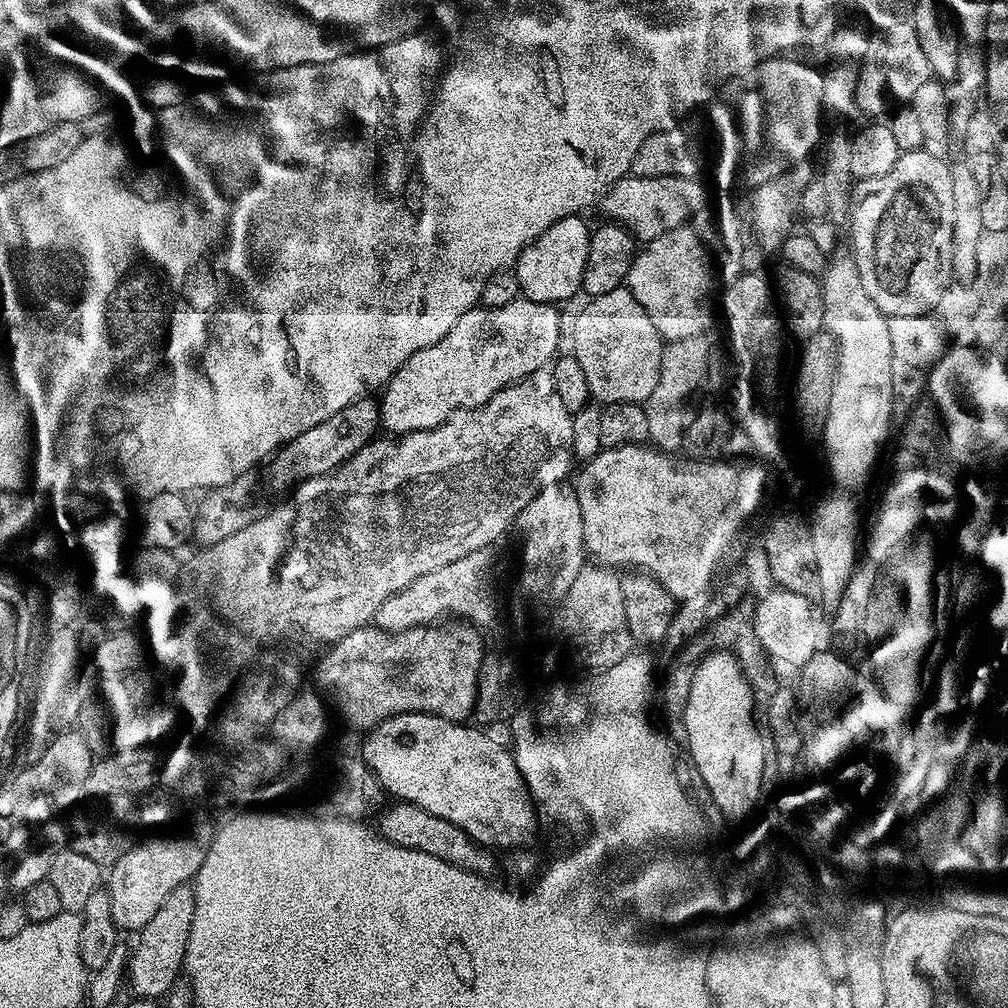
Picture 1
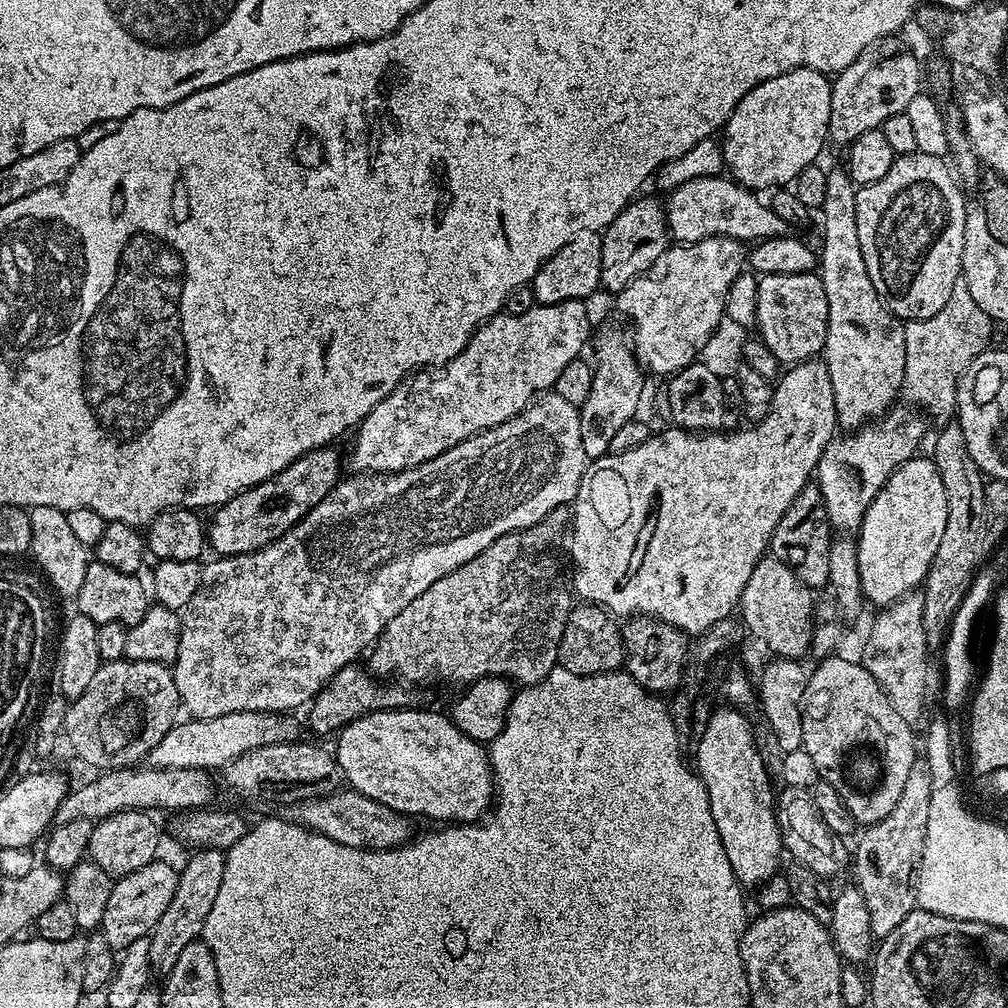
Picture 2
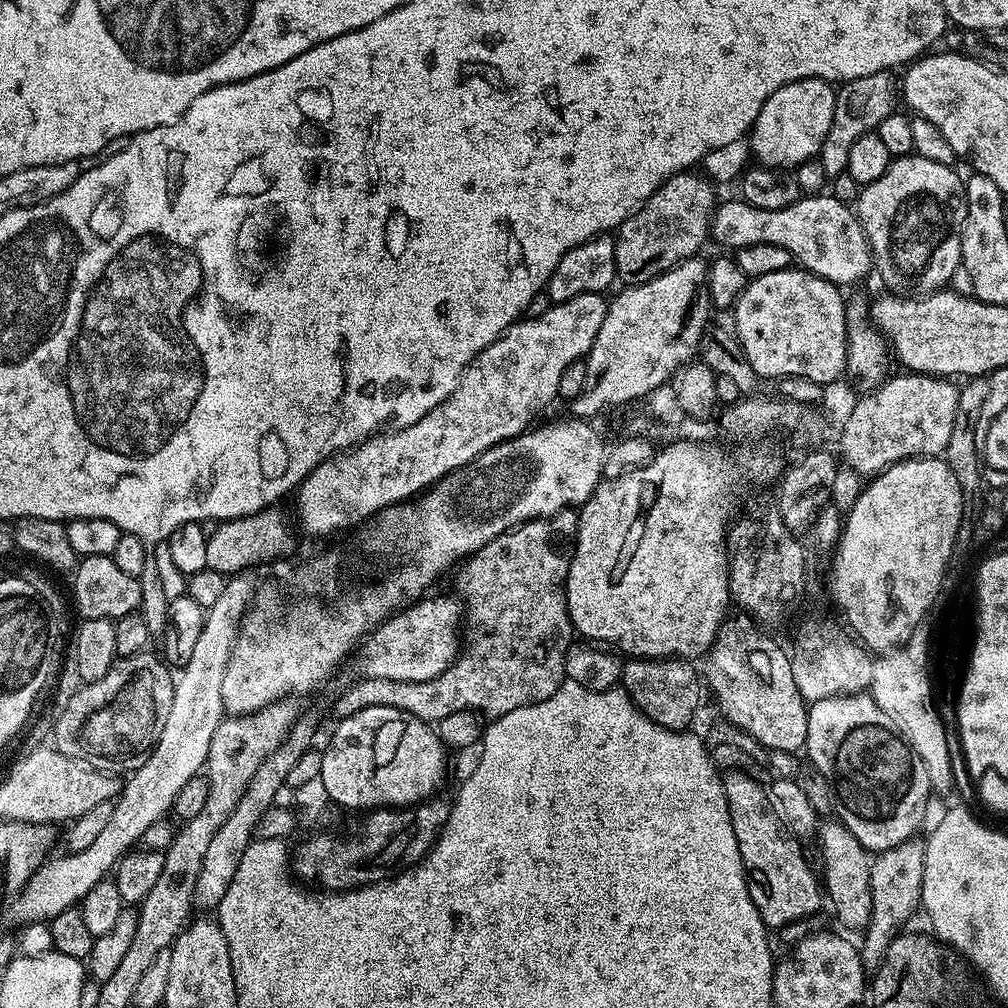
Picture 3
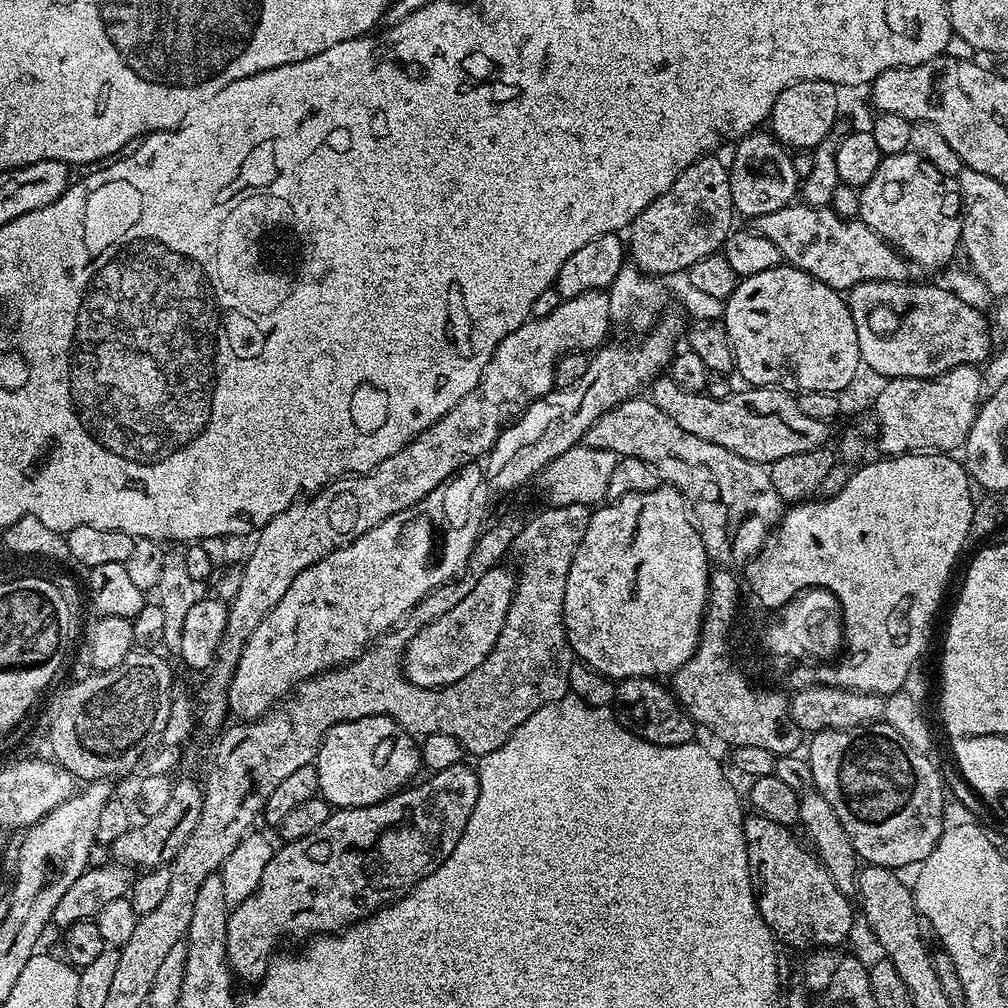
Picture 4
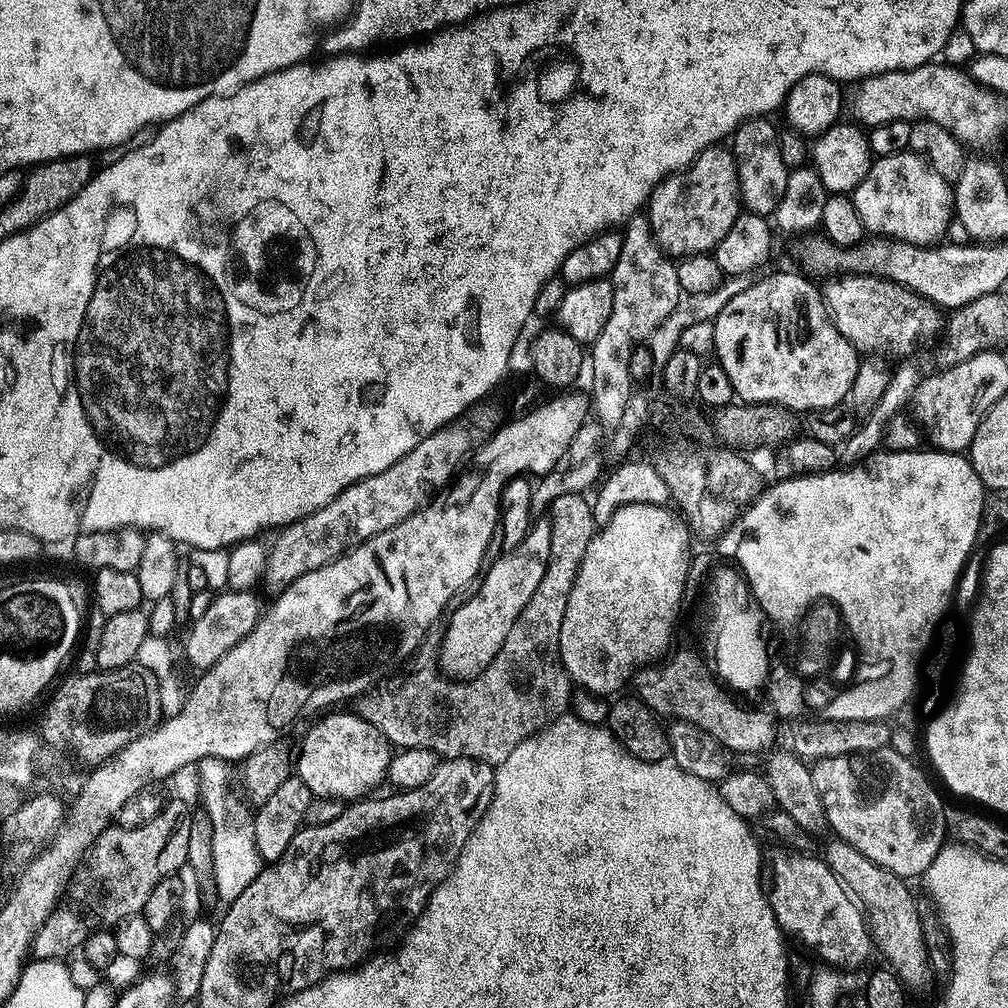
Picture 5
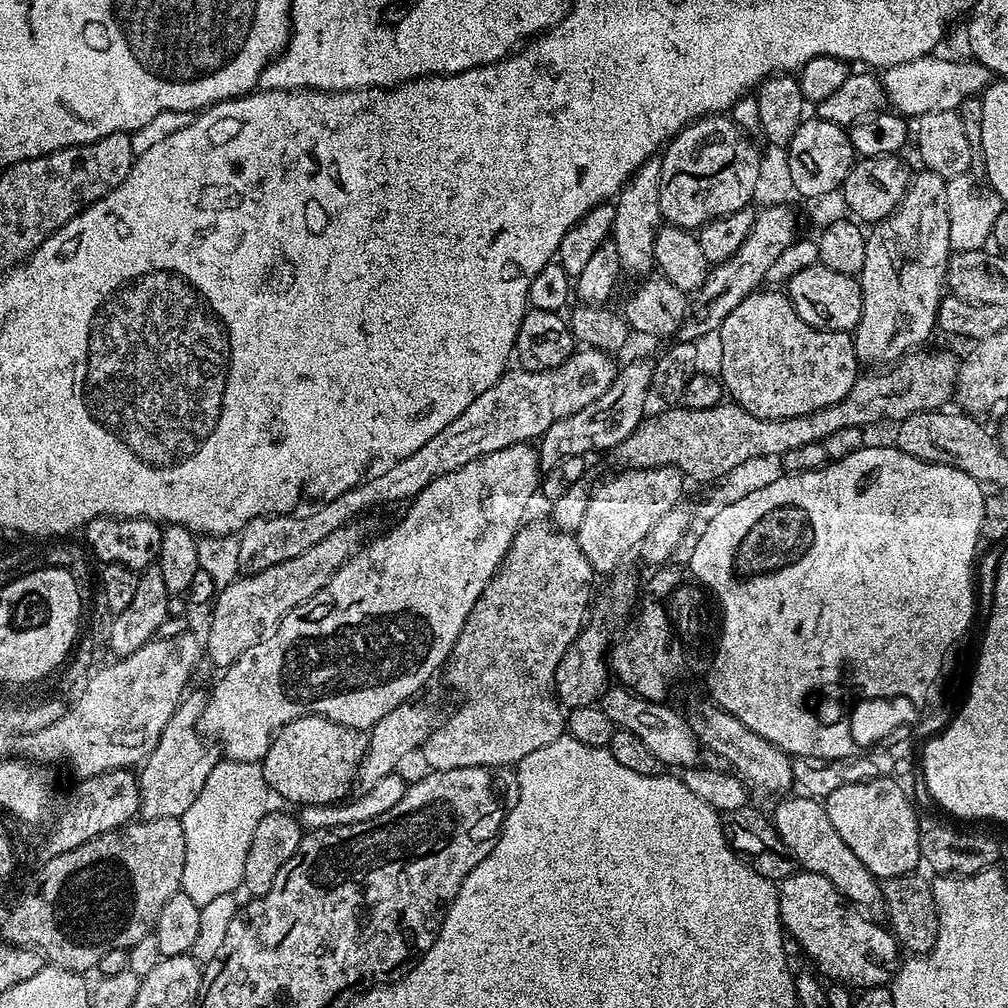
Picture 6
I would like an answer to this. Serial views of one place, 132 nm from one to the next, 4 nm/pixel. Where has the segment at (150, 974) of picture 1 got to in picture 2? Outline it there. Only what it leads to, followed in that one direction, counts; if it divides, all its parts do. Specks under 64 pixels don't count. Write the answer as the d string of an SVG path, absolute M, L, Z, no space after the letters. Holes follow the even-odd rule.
M201 847L193 851L193 856L178 872L178 886L174 890L174 898L170 898L170 906L162 913L162 918L150 933L150 966L157 977L167 977L177 965L178 954L193 941L199 941L204 934L206 917L214 902L218 899L218 890L222 886L225 853L214 847Z

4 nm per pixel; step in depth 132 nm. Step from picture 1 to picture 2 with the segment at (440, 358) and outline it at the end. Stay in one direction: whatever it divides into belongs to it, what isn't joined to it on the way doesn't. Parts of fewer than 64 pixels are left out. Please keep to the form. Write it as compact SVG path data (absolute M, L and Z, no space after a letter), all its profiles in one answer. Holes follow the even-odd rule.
M567 300L557 304L537 304L536 307L526 310L526 314L518 314L517 316L497 314L487 324L481 324L470 338L467 346L454 359L447 360L444 365L433 367L431 370L417 371L407 382L398 385L386 399L378 402L378 406L374 406L374 410L370 410L370 414L366 419L360 421L354 432L354 435L356 435L356 445L352 448L351 471L356 474L387 474L413 468L430 458L434 458L438 454L442 454L446 450L450 450L458 442L473 436L475 432L485 432L488 428L493 428L502 422L506 422L511 416L518 415L537 396L555 389L558 374L562 374L562 369L569 362L574 362L583 353L580 351L583 350L584 343L587 345L590 340L590 330L588 332L588 306L582 300Z

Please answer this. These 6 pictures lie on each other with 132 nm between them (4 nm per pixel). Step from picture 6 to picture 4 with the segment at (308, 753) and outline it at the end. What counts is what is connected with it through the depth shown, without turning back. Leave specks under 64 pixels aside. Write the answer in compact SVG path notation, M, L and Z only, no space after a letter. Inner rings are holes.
M388 716L358 718L330 728L316 751L318 792L336 808L361 808L396 795L409 783L422 761L411 732Z

